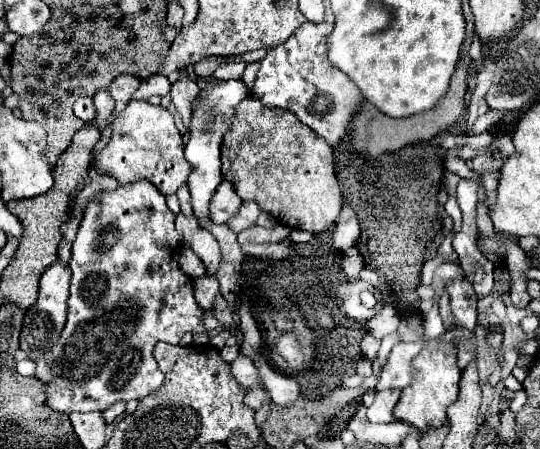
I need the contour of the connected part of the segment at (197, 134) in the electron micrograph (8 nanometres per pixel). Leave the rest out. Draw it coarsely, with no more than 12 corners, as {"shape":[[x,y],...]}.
{"shape":[[199,79],[185,159],[197,221],[221,183],[221,137],[243,81]]}

